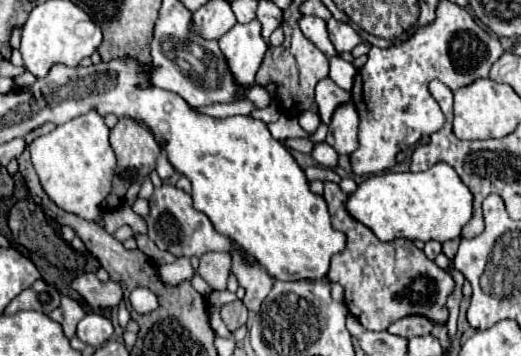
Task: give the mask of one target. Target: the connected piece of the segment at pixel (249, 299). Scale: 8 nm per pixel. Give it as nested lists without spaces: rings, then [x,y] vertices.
[[[240,250],[232,252],[232,272],[238,278],[238,284],[246,288],[246,296],[242,298],[244,306],[250,312],[258,312],[266,294],[270,292],[270,288],[274,284],[274,278],[258,264],[248,266],[244,262],[244,256],[242,256]]]

